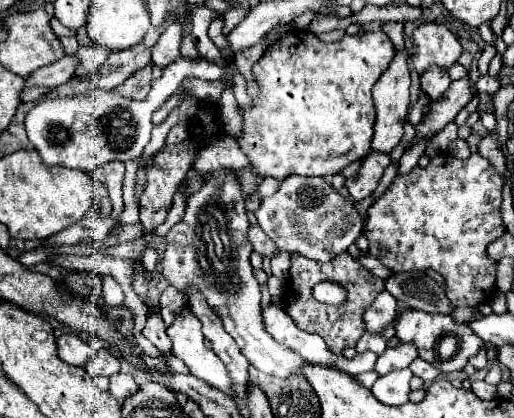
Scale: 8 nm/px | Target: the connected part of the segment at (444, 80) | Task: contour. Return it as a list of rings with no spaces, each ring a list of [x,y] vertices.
[[[437,65],[429,67],[423,75],[421,75],[421,91],[431,99],[431,101],[437,101],[443,91],[447,91],[451,83],[451,77],[447,75],[447,71],[439,69]]]

